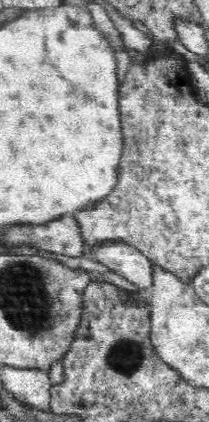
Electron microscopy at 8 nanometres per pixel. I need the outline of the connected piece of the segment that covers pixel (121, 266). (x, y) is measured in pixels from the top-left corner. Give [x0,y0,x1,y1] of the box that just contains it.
[83,244,155,295]

